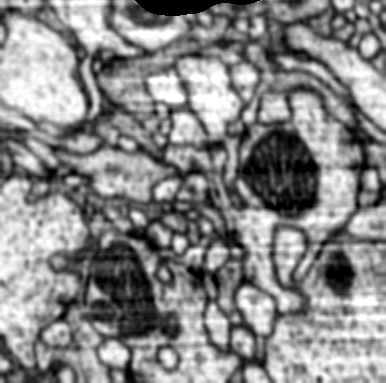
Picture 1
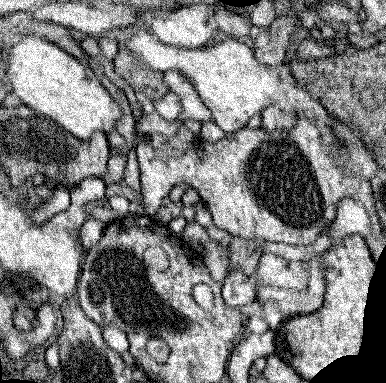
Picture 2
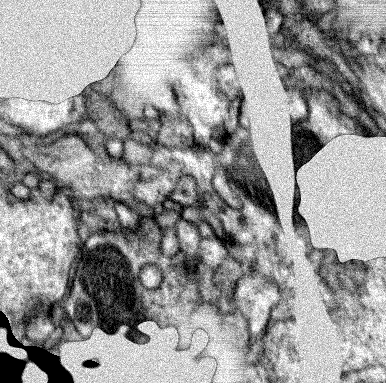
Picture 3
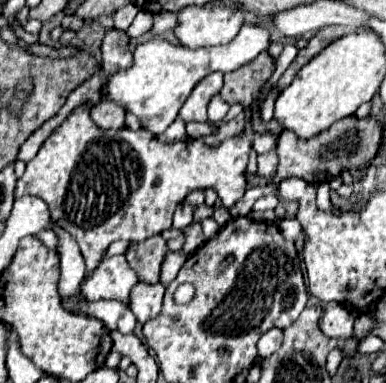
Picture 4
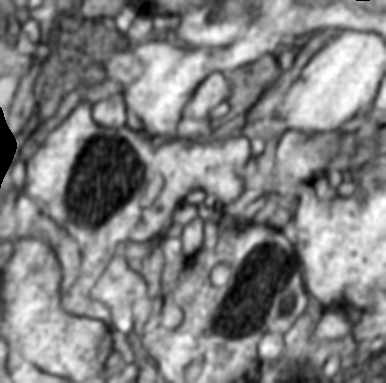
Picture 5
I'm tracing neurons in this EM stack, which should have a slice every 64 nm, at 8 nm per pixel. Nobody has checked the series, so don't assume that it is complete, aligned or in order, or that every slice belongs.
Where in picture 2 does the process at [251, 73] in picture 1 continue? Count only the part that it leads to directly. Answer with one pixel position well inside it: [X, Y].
[270, 44]

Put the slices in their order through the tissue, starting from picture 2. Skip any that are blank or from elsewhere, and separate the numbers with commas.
2, 4, 5, 3, 1

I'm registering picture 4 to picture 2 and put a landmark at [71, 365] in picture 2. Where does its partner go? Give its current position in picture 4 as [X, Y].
[314, 365]

